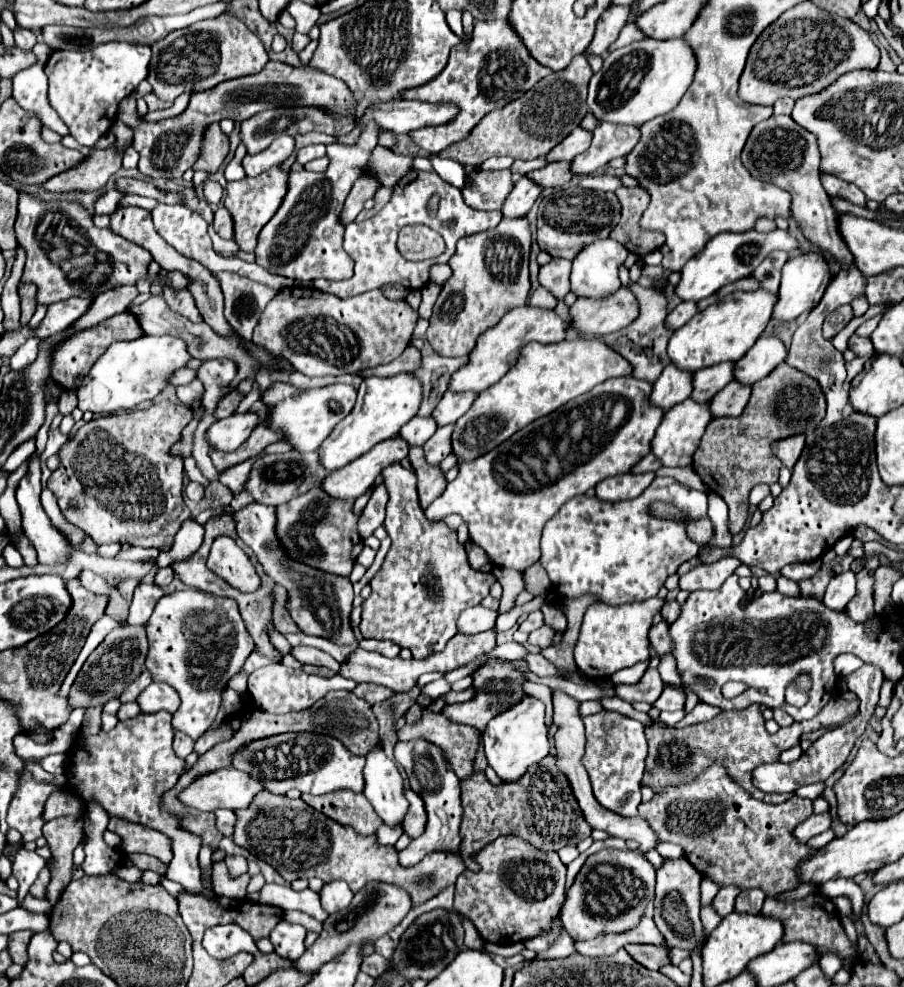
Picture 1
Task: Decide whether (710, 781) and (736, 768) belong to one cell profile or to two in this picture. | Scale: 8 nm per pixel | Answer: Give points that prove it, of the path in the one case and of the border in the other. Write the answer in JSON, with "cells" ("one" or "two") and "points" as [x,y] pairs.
{"cells":"two","points":[[671,787],[694,782],[698,777],[702,776],[706,769],[718,764],[724,767],[728,777],[735,784],[746,790],[754,799],[760,800]]}

